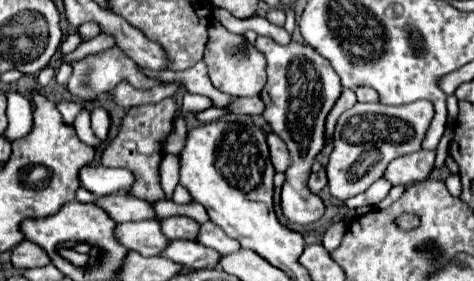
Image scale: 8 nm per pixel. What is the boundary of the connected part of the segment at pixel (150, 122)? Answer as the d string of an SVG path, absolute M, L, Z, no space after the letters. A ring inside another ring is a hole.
M165 98L157 104L145 104L145 106L135 106L127 112L121 124L119 136L105 148L101 164L111 166L111 168L127 168L137 176L137 184L133 186L133 196L139 196L141 200L163 200L165 192L161 188L159 180L159 164L163 158L161 152L161 142L167 138L167 134L173 128L173 116L175 116L177 104L173 98Z

